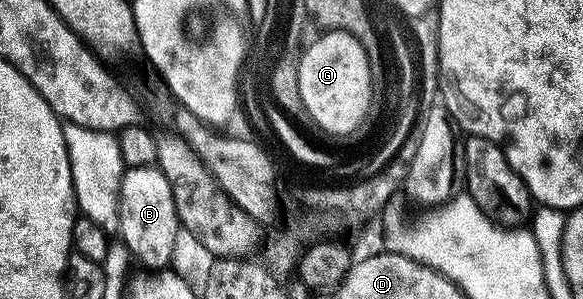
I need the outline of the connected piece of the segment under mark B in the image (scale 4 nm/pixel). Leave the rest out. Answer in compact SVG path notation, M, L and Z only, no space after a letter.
M129 166L123 171L121 188L119 189L119 229L118 237L127 245L128 255L135 258L143 266L148 266L151 272L158 272L172 265L177 244L177 232L181 225L174 206L173 192L170 180L155 166Z

